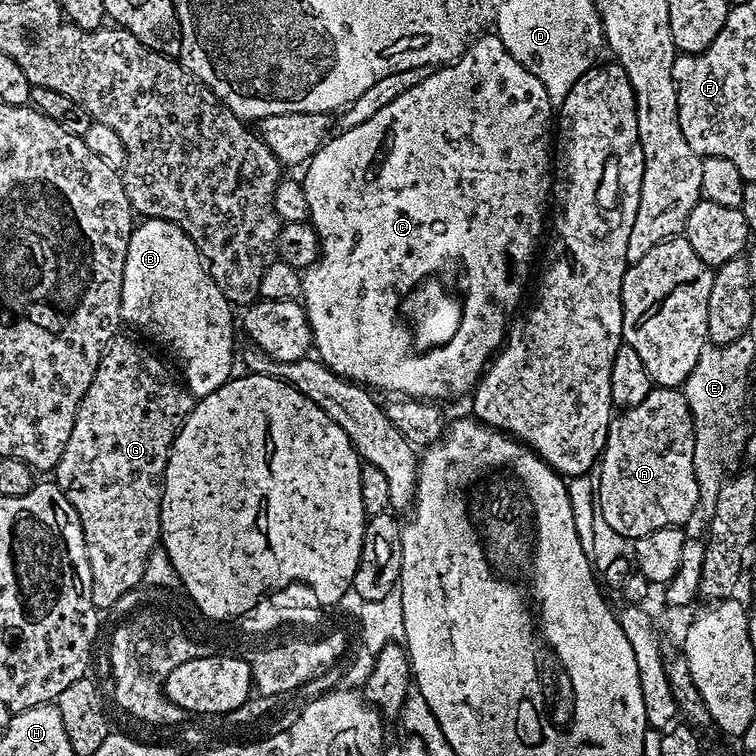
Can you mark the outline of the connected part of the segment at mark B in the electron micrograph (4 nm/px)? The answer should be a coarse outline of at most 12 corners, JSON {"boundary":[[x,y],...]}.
{"boundary":[[177,224],[133,227],[120,314],[184,367],[234,375],[233,305]]}

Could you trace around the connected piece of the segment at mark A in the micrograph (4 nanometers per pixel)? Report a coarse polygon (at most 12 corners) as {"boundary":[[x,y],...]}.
{"boundary":[[680,388],[613,415],[598,516],[635,542],[701,507]]}

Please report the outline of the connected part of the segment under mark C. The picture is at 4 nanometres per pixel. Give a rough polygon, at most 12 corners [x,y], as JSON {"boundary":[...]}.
{"boundary":[[481,34],[302,177],[334,374],[471,393],[554,184]]}

